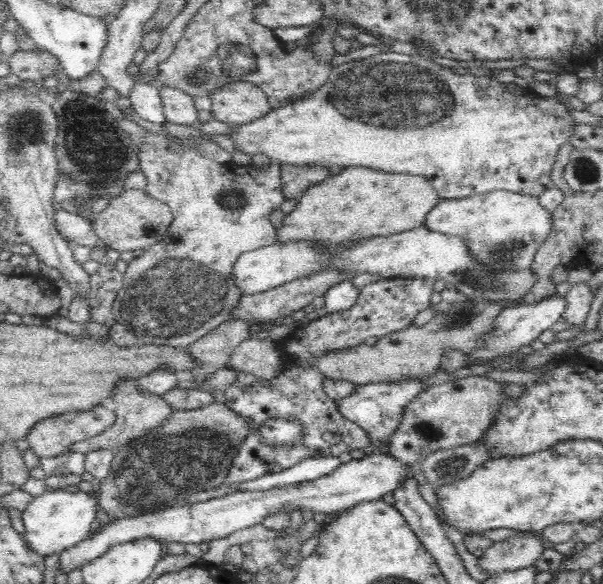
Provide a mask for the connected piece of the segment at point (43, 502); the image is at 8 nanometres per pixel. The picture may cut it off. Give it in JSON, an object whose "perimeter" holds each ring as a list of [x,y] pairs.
{"perimeter":[[[62,489],[46,491],[29,504],[22,512],[25,532],[22,534],[22,544],[35,556],[55,556],[79,544],[90,533],[91,525],[97,512],[96,494],[82,491],[66,492]]]}

